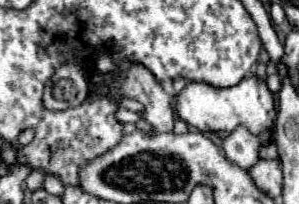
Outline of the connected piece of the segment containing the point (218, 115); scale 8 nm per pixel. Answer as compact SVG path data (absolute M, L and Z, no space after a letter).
M244 78L236 86L214 88L204 82L188 82L180 94L174 96L174 108L178 116L200 132L218 132L228 134L236 126L244 124L252 134L268 130L274 126L276 110L274 110L274 94L268 90L264 80Z

